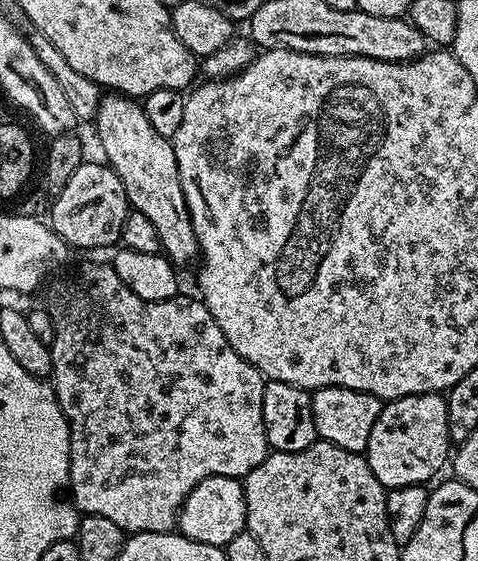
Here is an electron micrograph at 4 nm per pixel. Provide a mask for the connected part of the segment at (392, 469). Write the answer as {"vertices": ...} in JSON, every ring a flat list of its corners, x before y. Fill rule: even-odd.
{"vertices":[[441,393,409,394,387,401,372,424,372,436,368,436,364,451,366,462,372,468,376,480,380,480,380,484,387,488,421,486,429,483,429,478,437,479,442,465,445,462,447,465,451,454,448,408]]}

